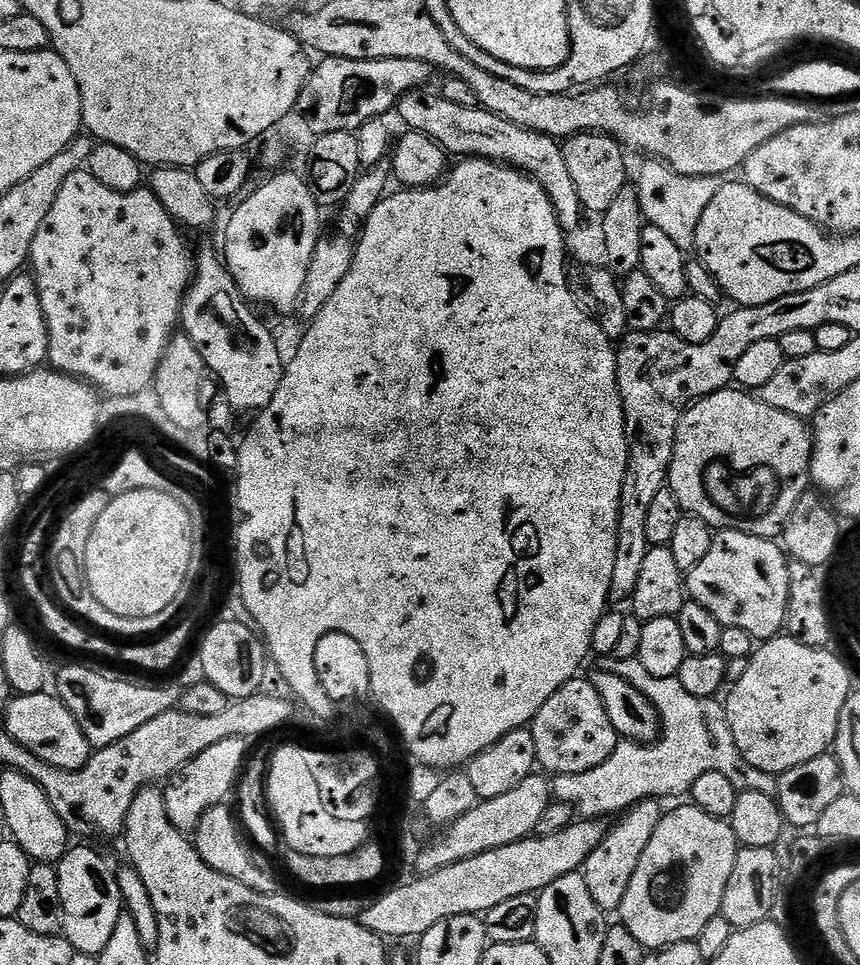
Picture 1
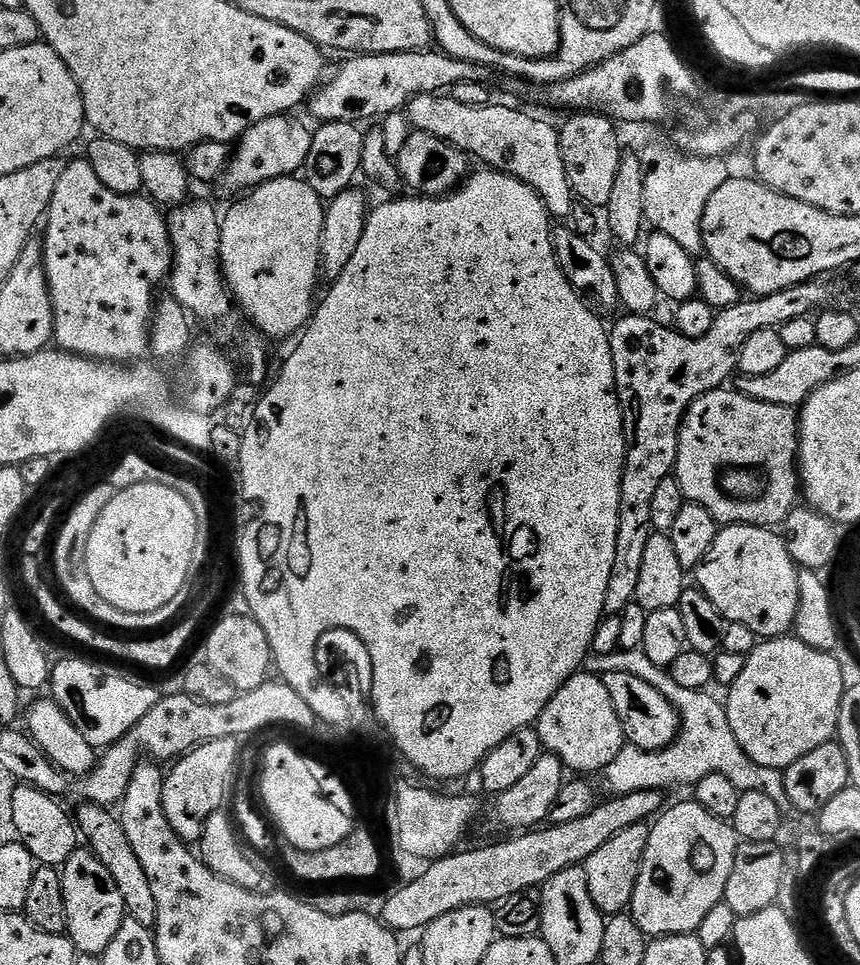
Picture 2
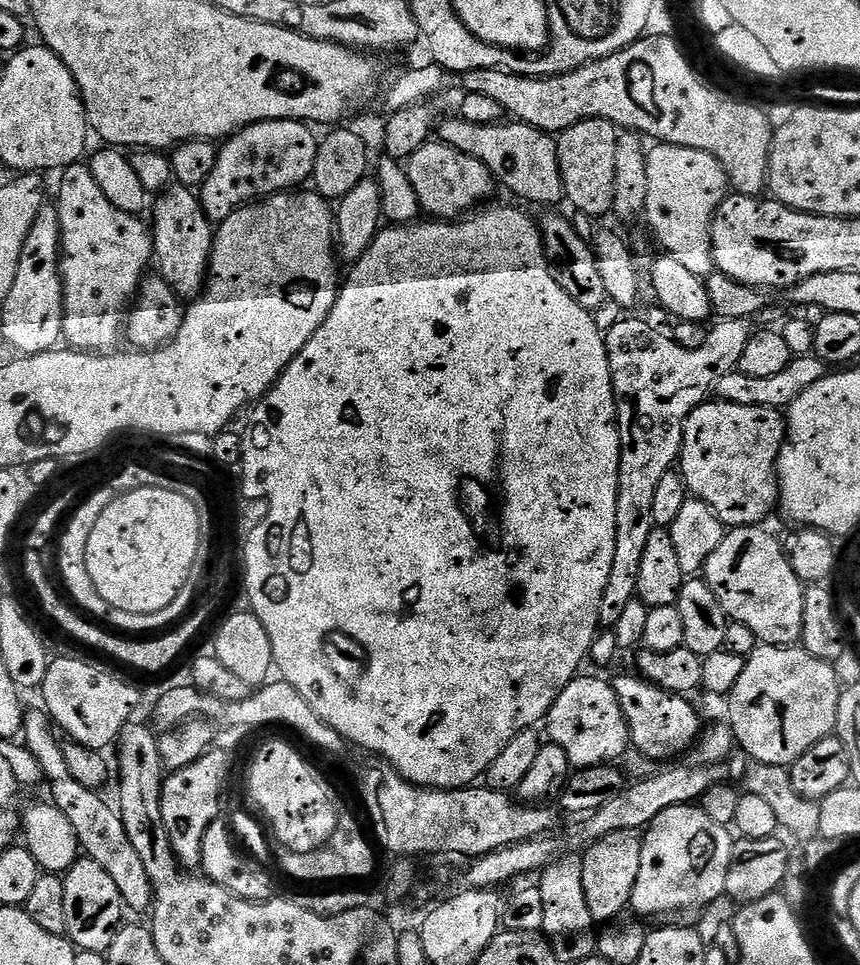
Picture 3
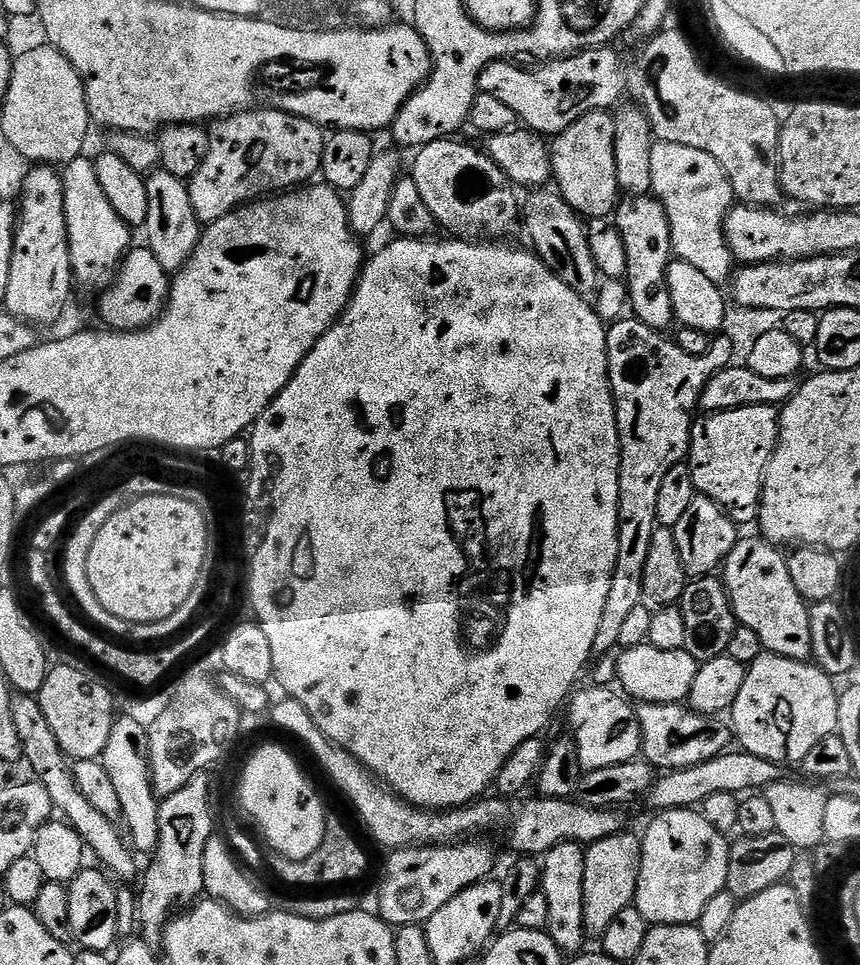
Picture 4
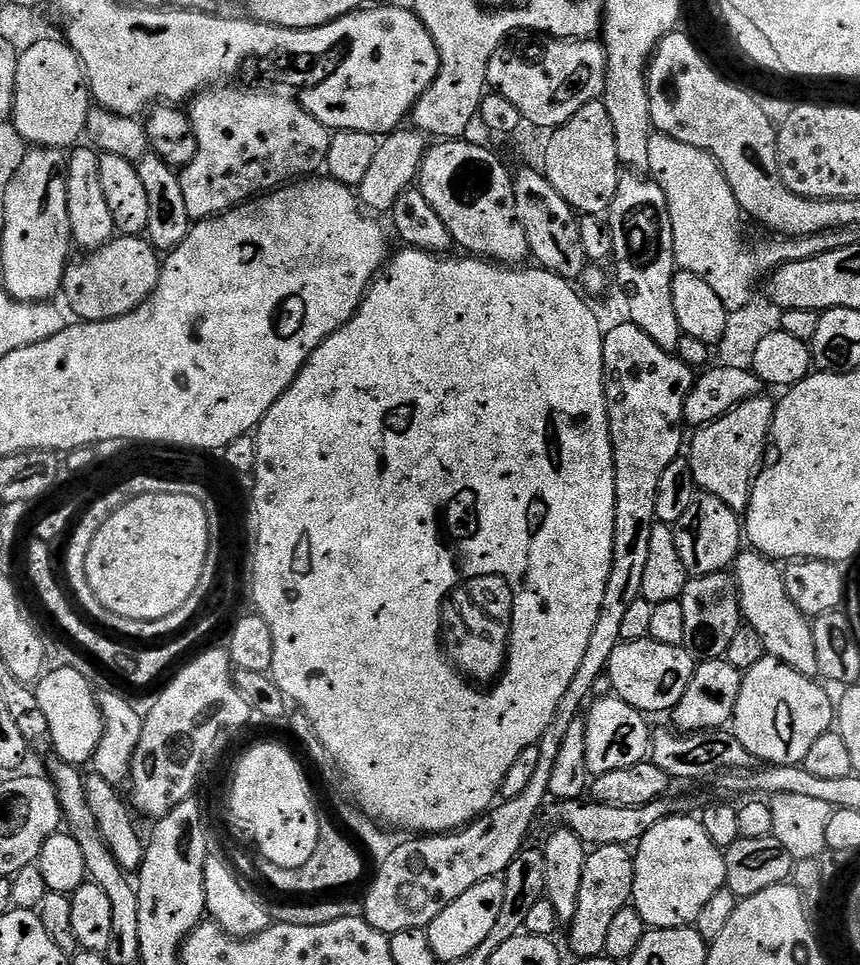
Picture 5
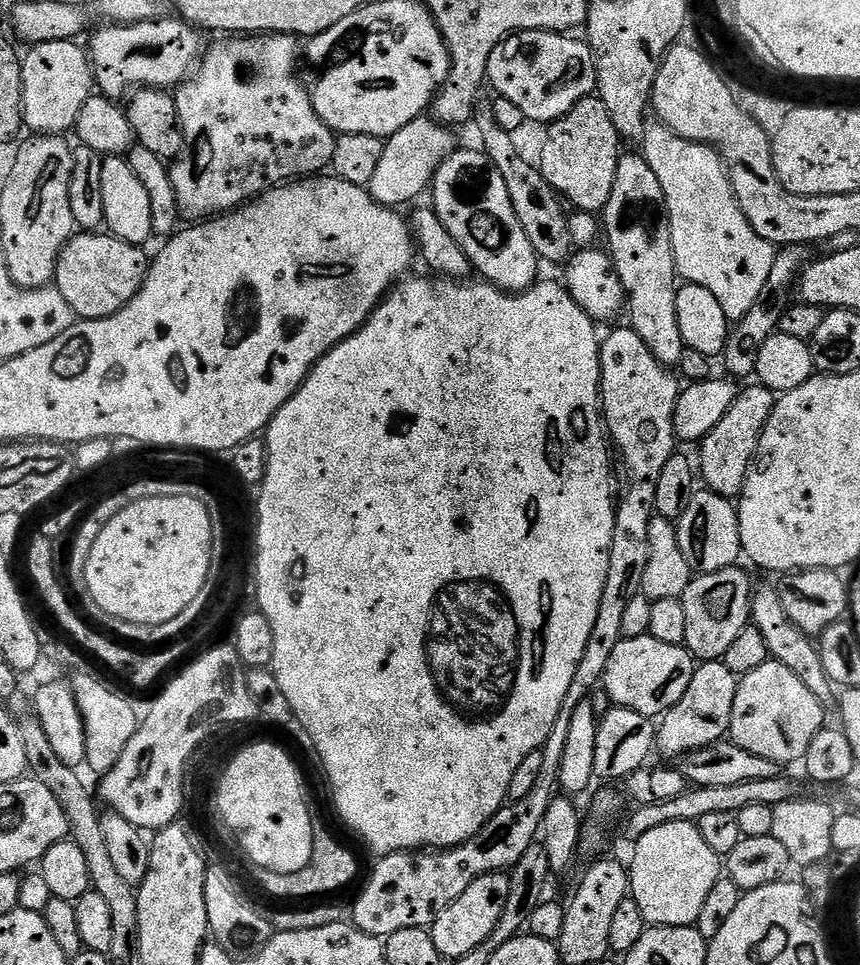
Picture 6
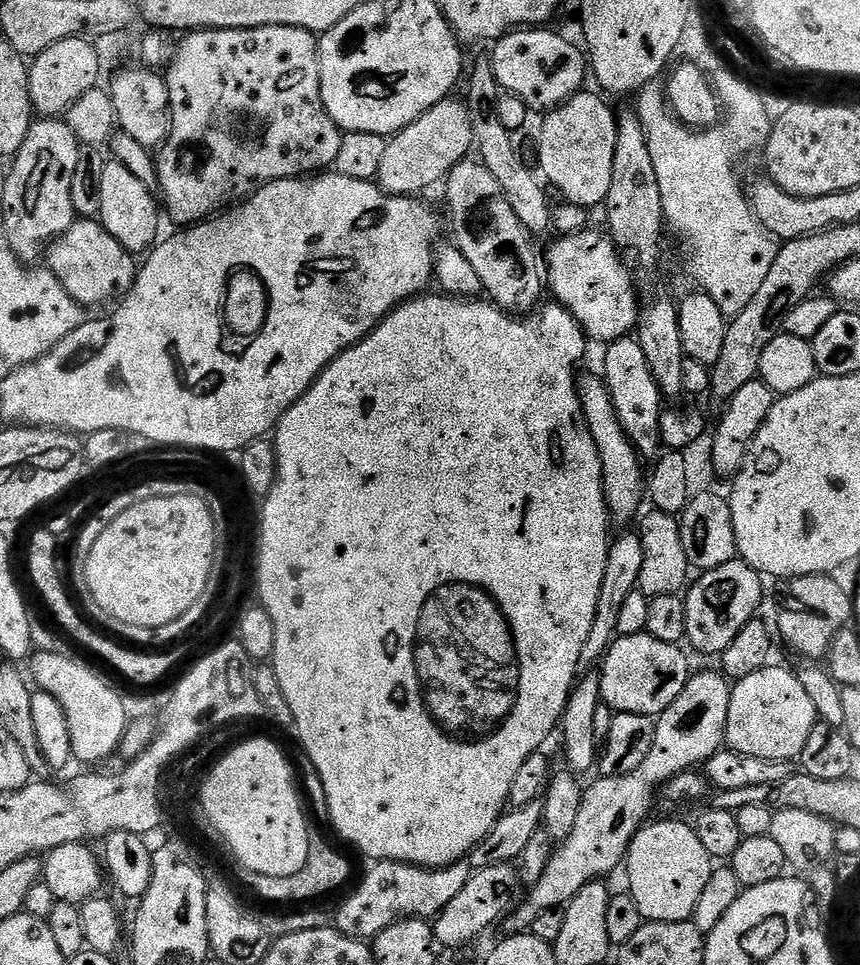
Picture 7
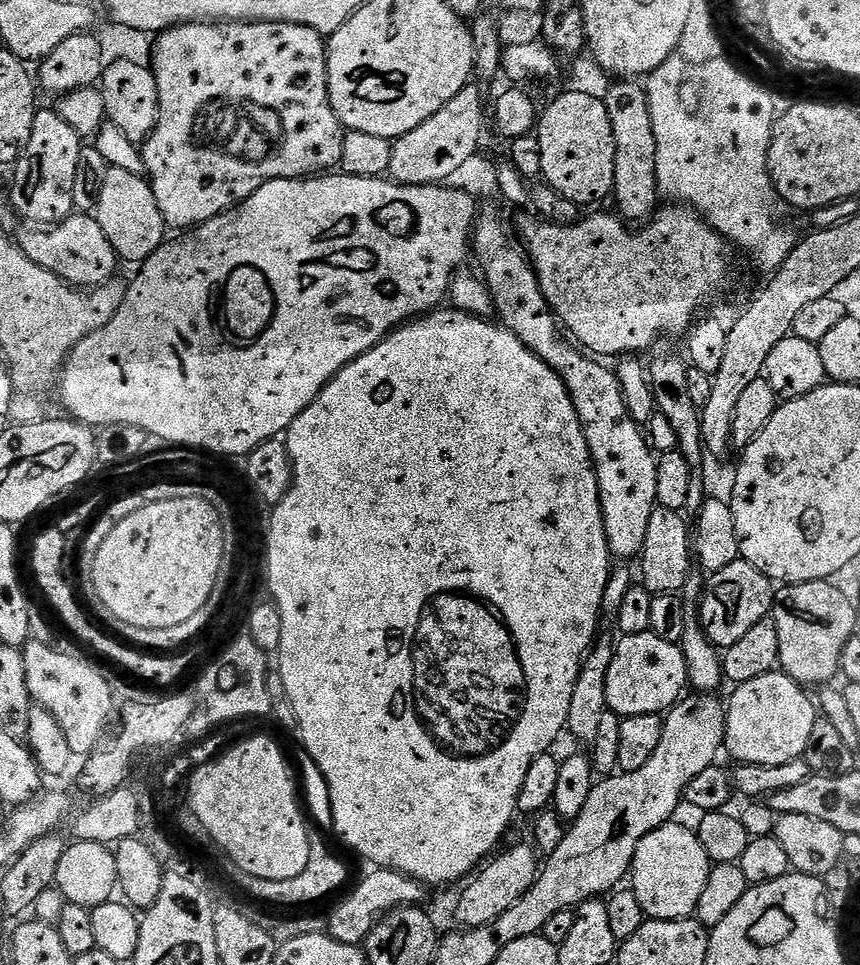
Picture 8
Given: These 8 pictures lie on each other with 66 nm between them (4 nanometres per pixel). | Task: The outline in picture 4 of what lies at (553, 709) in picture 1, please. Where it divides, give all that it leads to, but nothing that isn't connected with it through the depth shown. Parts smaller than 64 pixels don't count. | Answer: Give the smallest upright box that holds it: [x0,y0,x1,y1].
[566,687,641,772]

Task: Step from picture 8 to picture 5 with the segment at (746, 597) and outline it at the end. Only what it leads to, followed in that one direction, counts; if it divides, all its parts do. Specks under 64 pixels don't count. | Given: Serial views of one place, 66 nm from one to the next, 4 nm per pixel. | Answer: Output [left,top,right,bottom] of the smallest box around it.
[679,571,742,662]

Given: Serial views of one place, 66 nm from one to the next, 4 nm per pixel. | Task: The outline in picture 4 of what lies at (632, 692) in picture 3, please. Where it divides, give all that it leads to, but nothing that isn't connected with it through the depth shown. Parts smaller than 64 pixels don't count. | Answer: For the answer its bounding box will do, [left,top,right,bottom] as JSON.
[636,704,734,773]

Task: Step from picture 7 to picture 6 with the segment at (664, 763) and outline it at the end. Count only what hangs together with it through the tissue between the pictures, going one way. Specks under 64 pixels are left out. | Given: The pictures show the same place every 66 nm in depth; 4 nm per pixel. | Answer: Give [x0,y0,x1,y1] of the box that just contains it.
[655,660,740,758]

